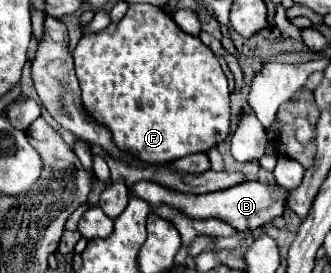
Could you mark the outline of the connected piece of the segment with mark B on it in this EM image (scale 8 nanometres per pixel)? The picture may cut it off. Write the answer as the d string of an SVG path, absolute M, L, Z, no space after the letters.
M139 181L133 185L131 193L135 197L141 197L143 201L149 203L151 211L155 211L159 205L169 205L177 211L183 211L187 217L193 219L209 219L209 217L217 217L229 225L233 225L239 231L249 231L249 229L257 229L261 225L273 223L279 217L283 217L283 211L287 207L287 197L289 197L289 189L275 185L265 185L259 181L245 181L239 183L231 189L223 189L219 193L207 193L207 195L187 195L187 193L179 193L173 189L167 189L163 185L157 185L153 181Z

